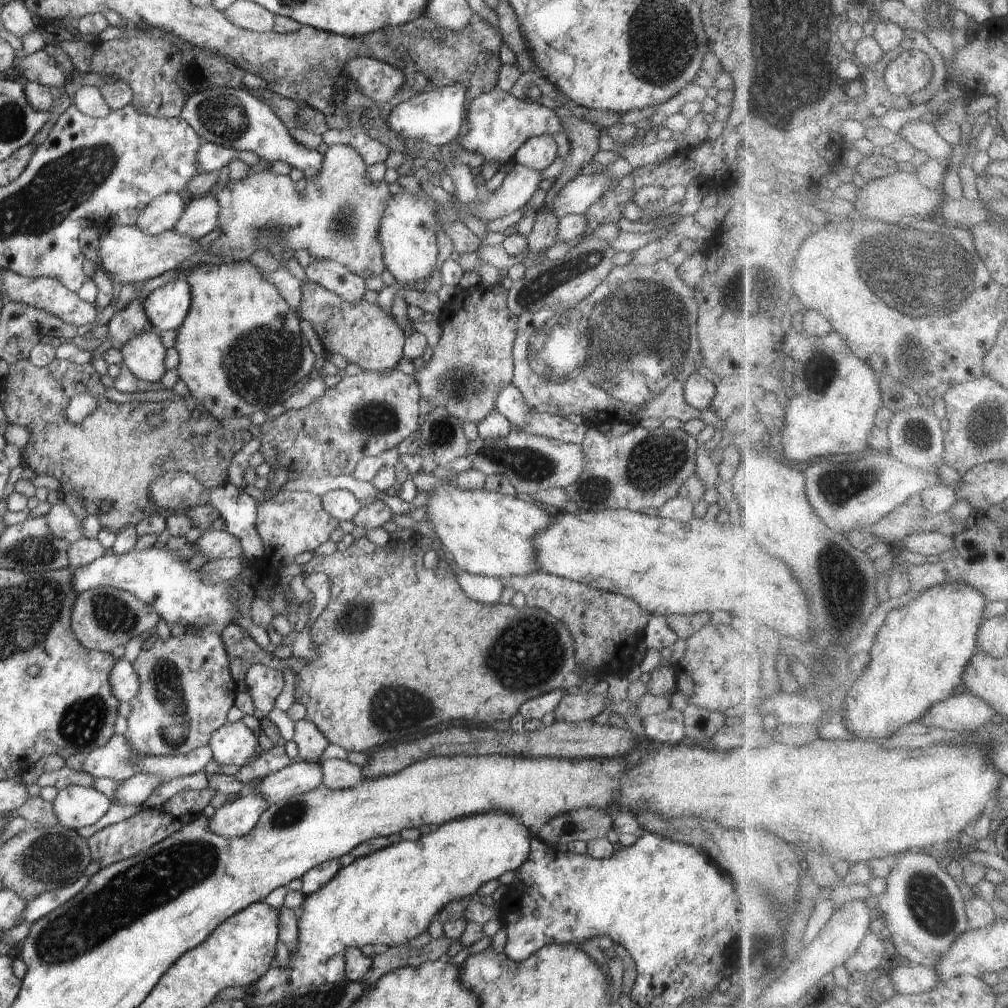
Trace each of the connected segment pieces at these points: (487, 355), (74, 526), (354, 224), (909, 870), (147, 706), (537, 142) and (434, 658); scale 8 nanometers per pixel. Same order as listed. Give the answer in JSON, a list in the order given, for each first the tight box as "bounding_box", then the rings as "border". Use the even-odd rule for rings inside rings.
[{"bounding_box":[414,282,517,424],"border":[[[482,282],[468,289],[460,290],[454,295],[440,314],[442,333],[438,344],[432,348],[429,362],[423,363],[414,371],[418,382],[420,398],[427,398],[431,408],[444,406],[450,416],[478,424],[490,412],[496,411],[496,395],[512,382],[513,346],[517,331],[517,316],[508,310],[508,289],[502,284],[486,285]]]},{"bounding_box":[44,500,84,542],"border":[[[60,500],[56,505],[52,506],[51,510],[44,514],[50,532],[66,542],[74,542],[80,538],[84,538],[83,522],[78,519],[78,516]]]},{"bounding_box":[209,144,390,278],"border":[[[334,144],[330,145],[323,154],[322,170],[318,170],[318,176],[316,176],[316,178],[310,178],[310,181],[307,181],[307,186],[305,186],[305,189],[301,192],[296,192],[293,188],[293,182],[289,175],[277,175],[268,170],[263,170],[256,174],[250,173],[246,175],[244,179],[239,181],[229,180],[226,184],[214,184],[209,193],[218,200],[218,206],[220,206],[220,214],[218,214],[218,224],[216,224],[216,229],[219,228],[221,234],[217,239],[211,242],[209,253],[212,256],[222,256],[222,258],[231,258],[235,260],[249,259],[249,257],[258,250],[258,248],[256,248],[256,246],[258,246],[258,234],[262,236],[262,234],[270,234],[270,230],[278,230],[278,228],[282,228],[282,232],[280,232],[280,248],[282,252],[285,251],[286,253],[289,253],[293,251],[293,253],[295,253],[305,249],[309,252],[312,258],[337,262],[340,266],[344,266],[346,270],[350,270],[352,274],[360,276],[360,278],[382,274],[385,270],[385,264],[382,260],[382,246],[380,246],[380,242],[378,242],[378,226],[380,226],[380,220],[382,220],[382,216],[384,216],[384,212],[386,212],[386,202],[390,200],[390,196],[374,196],[372,182],[370,182],[370,178],[366,178],[366,168],[368,168],[368,165],[357,150],[350,148],[350,146]]]},{"bounding_box":[878,849,972,968],"border":[[[929,849],[900,853],[887,879],[886,892],[878,895],[883,912],[881,919],[892,932],[891,948],[900,950],[911,964],[928,968],[935,968],[958,938],[972,930],[967,902],[958,880],[940,862],[940,858],[929,855]]]},{"bounding_box":[123,626,236,756],"border":[[[210,626],[196,628],[196,634],[186,632],[181,636],[171,635],[166,640],[158,638],[149,649],[142,649],[132,663],[140,680],[140,690],[129,701],[131,713],[123,736],[137,754],[179,756],[206,746],[214,731],[227,722],[228,710],[234,706],[236,683],[230,672],[230,660],[221,632]]]},{"bounding_box":[513,135,556,172],"border":[[[540,135],[522,143],[513,161],[540,172],[556,160],[556,154],[556,140],[550,135]]]},{"bounding_box":[294,535,590,752],"border":[[[414,535],[404,543],[388,541],[385,546],[377,546],[370,542],[366,537],[354,539],[353,542],[344,551],[335,551],[330,555],[314,555],[311,560],[302,565],[304,574],[314,574],[322,572],[330,580],[330,599],[327,606],[323,609],[320,616],[314,620],[310,634],[318,652],[316,660],[300,660],[300,672],[296,673],[294,669],[294,702],[304,704],[306,708],[305,718],[318,727],[318,730],[329,740],[329,744],[336,744],[344,750],[352,752],[366,752],[374,746],[382,746],[390,742],[389,746],[397,746],[402,742],[412,742],[422,737],[421,733],[427,728],[434,728],[442,722],[452,722],[452,720],[472,720],[472,722],[482,722],[490,724],[510,720],[514,714],[519,712],[520,706],[528,700],[532,700],[542,694],[552,690],[562,689],[565,692],[574,691],[583,682],[586,674],[590,670],[580,670],[576,656],[574,656],[574,638],[570,630],[564,626],[557,618],[552,618],[543,610],[532,607],[514,607],[502,603],[481,603],[470,600],[462,587],[456,580],[456,574],[448,562],[448,554],[442,542],[438,538],[429,538],[428,536]],[[432,550],[438,554],[439,560],[436,568],[426,569],[424,566],[424,554]]]}]

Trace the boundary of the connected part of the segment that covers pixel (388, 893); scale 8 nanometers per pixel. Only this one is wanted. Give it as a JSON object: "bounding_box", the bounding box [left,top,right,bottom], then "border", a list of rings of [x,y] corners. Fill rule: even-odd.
{"bounding_box":[244,810,532,1006],"border":[[[496,810],[496,812],[474,814],[474,816],[466,816],[466,818],[450,820],[450,822],[446,822],[446,824],[437,827],[434,832],[430,832],[430,834],[422,834],[418,840],[407,841],[402,839],[402,841],[397,844],[387,846],[382,850],[374,851],[372,854],[367,854],[366,856],[355,859],[354,862],[346,867],[341,867],[341,869],[334,875],[334,878],[330,879],[330,882],[326,882],[316,891],[304,896],[304,902],[302,902],[302,906],[300,906],[302,912],[300,917],[298,917],[298,948],[296,952],[290,954],[287,965],[282,967],[275,962],[262,978],[244,986],[246,992],[248,992],[248,998],[252,1000],[252,1006],[270,1006],[271,1004],[280,1002],[282,998],[286,998],[287,994],[296,992],[302,986],[310,986],[310,984],[314,984],[314,986],[322,986],[324,982],[330,984],[338,984],[338,982],[342,982],[342,980],[346,979],[346,956],[344,955],[344,952],[346,952],[346,948],[350,948],[350,946],[361,949],[362,946],[366,946],[366,944],[372,944],[376,947],[382,947],[382,949],[385,949],[387,947],[395,947],[395,944],[399,944],[399,946],[407,945],[408,940],[412,940],[422,934],[422,932],[428,930],[432,918],[436,914],[439,914],[446,905],[454,900],[460,901],[462,898],[466,898],[466,896],[475,896],[475,893],[478,892],[478,888],[483,884],[486,884],[488,880],[497,879],[499,876],[502,876],[504,872],[508,872],[508,870],[518,870],[518,866],[522,866],[522,863],[528,860],[531,835],[532,832],[529,831],[528,828],[524,828],[524,826],[522,826],[522,824],[518,822],[518,819],[514,818],[512,814],[506,814],[506,812],[502,812],[502,810]]]}

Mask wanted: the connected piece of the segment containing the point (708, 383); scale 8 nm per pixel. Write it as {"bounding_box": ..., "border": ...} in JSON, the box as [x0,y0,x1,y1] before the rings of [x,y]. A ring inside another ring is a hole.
{"bounding_box":[683,371,717,410],"border":[[[694,371],[684,384],[683,397],[692,408],[705,410],[711,406],[717,390],[716,379],[712,375]]]}

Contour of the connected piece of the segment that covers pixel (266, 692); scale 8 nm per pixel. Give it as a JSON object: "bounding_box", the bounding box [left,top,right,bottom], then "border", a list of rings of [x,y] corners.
{"bounding_box":[246,664,284,716],"border":[[[252,664],[246,672],[246,684],[256,710],[266,716],[275,706],[275,701],[284,688],[283,671]]]}

